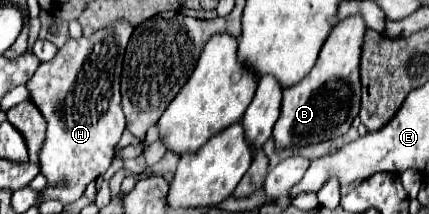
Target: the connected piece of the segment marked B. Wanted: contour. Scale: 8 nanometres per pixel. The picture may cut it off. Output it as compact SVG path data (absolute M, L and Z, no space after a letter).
M349 16L337 22L333 32L325 40L317 64L311 68L311 72L293 88L283 90L281 114L273 128L273 140L277 150L299 146L299 136L301 136L301 146L311 146L343 136L349 130L353 118L359 112L359 100L361 100L359 58L361 58L365 28L367 26L361 16Z

